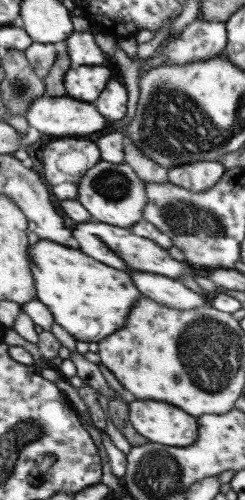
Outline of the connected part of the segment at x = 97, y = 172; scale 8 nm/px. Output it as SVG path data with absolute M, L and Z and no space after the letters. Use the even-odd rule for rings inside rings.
M99 160L89 168L77 184L76 200L89 212L91 219L115 227L131 227L142 219L145 203L144 185L124 162L114 164Z

